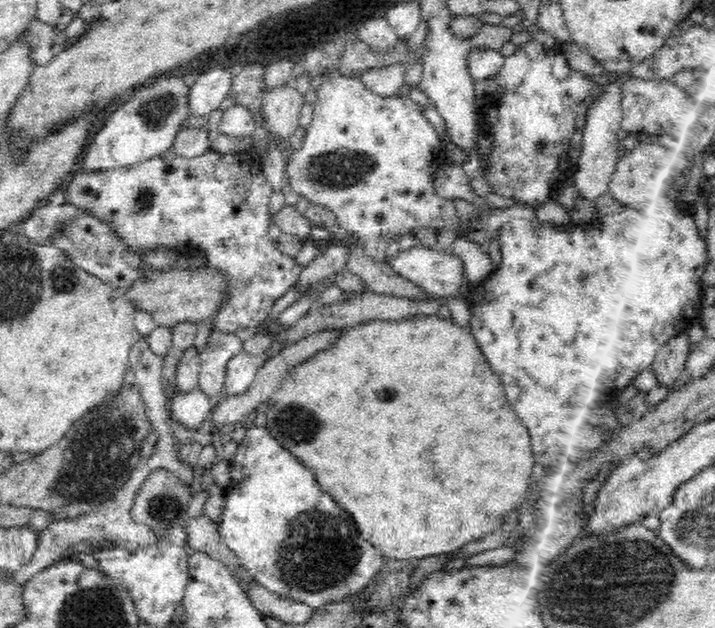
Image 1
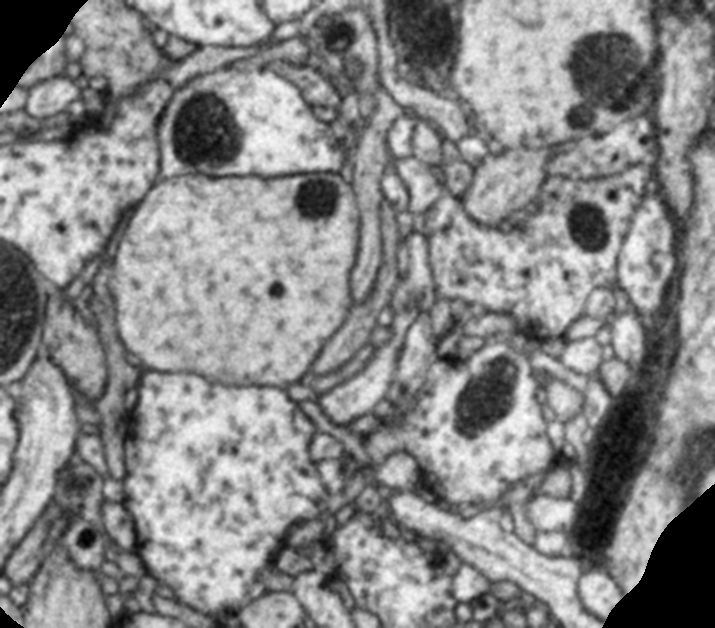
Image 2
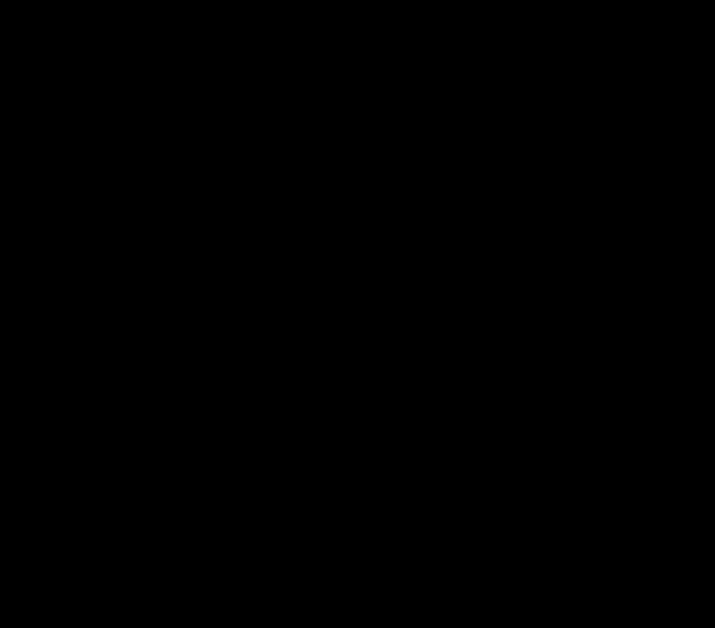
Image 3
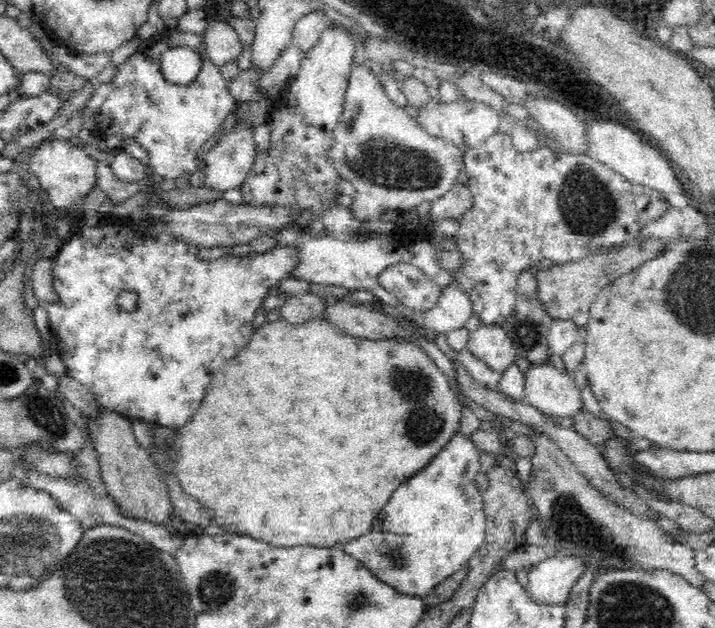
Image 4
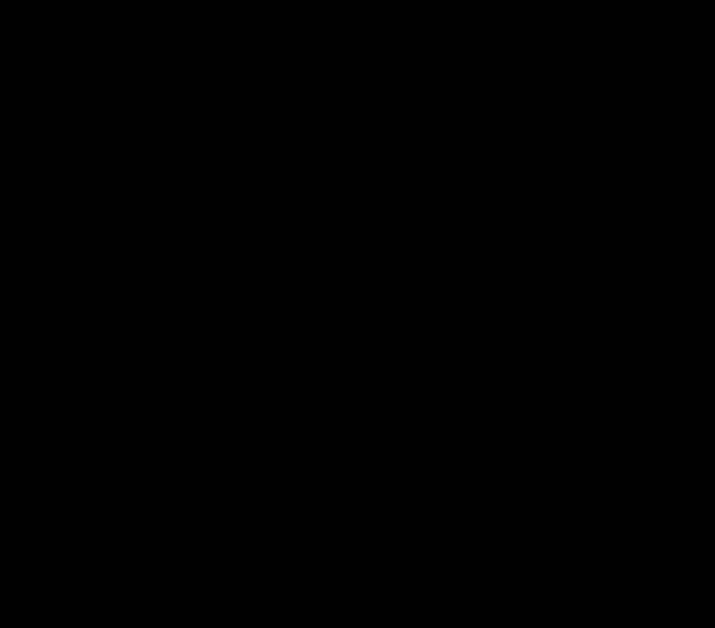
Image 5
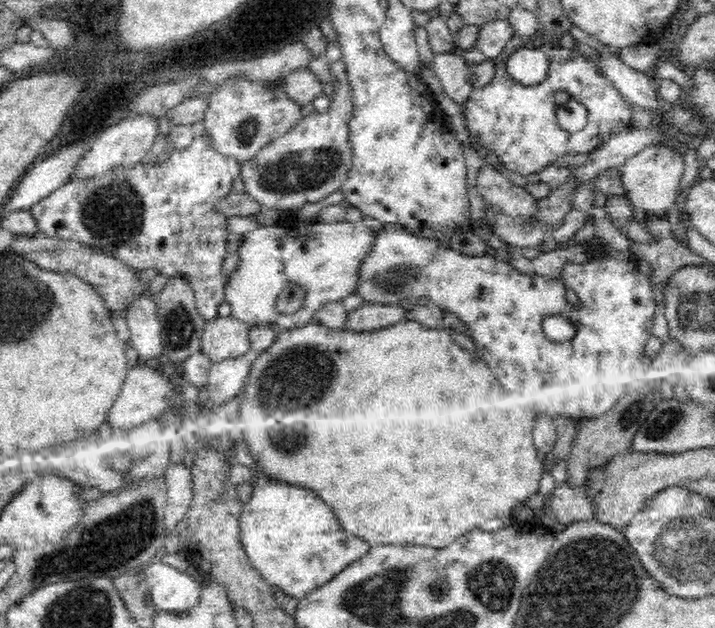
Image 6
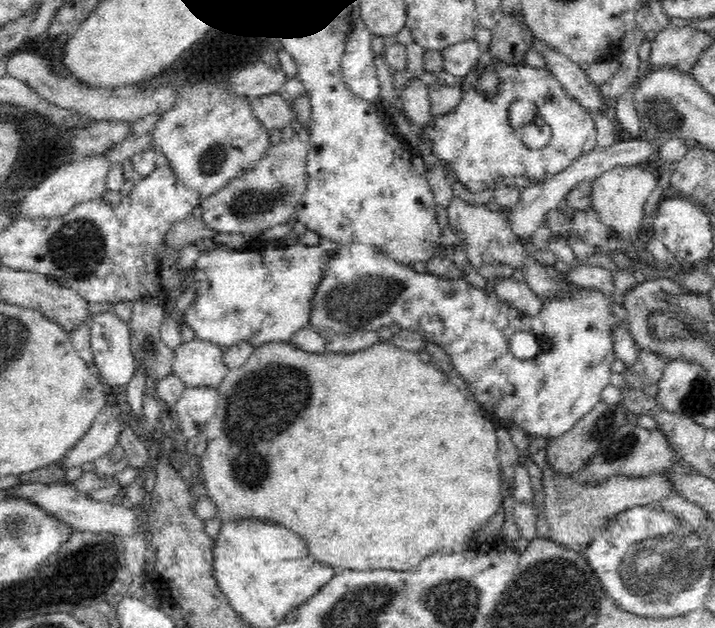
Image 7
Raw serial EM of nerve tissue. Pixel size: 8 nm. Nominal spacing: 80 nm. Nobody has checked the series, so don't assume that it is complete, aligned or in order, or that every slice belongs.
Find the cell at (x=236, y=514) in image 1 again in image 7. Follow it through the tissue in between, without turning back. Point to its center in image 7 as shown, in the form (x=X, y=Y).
(x=253, y=559)

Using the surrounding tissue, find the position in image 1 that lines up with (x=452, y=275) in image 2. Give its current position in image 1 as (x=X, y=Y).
(x=264, y=274)

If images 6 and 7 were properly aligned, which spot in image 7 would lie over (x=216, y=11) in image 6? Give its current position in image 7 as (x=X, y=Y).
(x=178, y=38)

